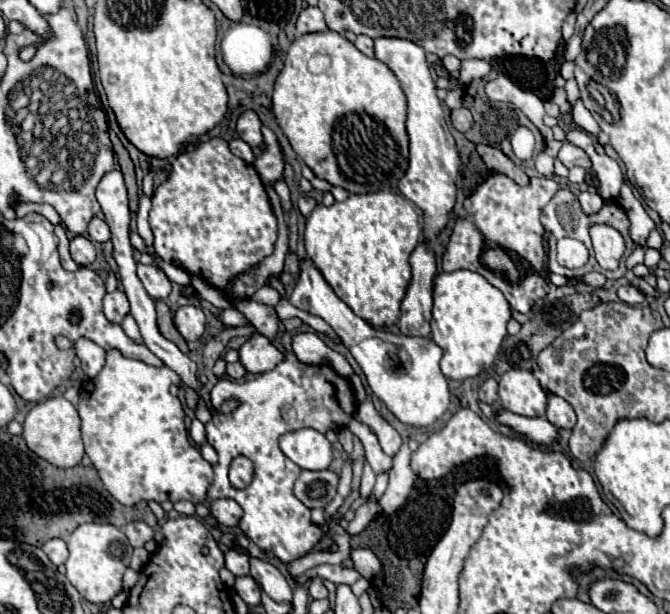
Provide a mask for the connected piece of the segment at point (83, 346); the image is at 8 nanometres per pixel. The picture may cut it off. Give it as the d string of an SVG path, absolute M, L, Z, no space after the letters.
M81 337L71 347L75 349L77 357L81 359L81 367L89 377L95 377L105 365L105 349L97 347L97 343L93 343L91 339Z

